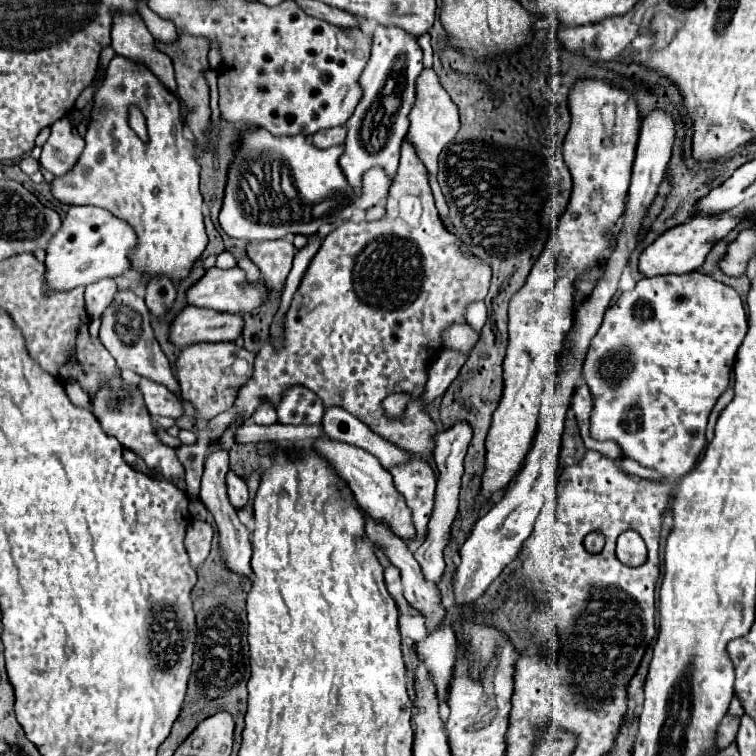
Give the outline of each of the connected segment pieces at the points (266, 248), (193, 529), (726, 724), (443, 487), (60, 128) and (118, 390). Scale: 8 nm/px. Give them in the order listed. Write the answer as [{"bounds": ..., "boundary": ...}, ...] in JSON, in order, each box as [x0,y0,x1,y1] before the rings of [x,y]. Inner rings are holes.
[{"bounds":[245,240,295,294],"boundary":[[[269,240],[269,242],[249,242],[245,250],[247,256],[261,270],[265,282],[271,286],[271,294],[279,292],[291,270],[295,246],[287,240]]]},{"bounds":[185,520,213,568],"boundary":[[[199,520],[199,522],[189,524],[187,536],[185,536],[185,548],[189,552],[193,568],[203,566],[211,550],[211,540],[213,540],[213,528],[207,522]]]},{"bounds":[715,712,739,752],"boundary":[[[727,712],[723,716],[723,722],[719,724],[719,730],[717,730],[717,740],[715,740],[717,742],[717,750],[715,752],[719,752],[719,750],[727,748],[729,744],[733,744],[737,730],[739,730],[739,718],[729,716],[729,712]]]},{"bounds":[413,422,471,582],"boundary":[[[465,422],[455,424],[451,430],[445,434],[435,436],[435,466],[439,470],[437,476],[437,492],[435,492],[435,510],[431,514],[431,522],[427,526],[427,538],[425,542],[413,552],[415,560],[421,564],[423,574],[431,582],[441,582],[441,576],[445,572],[445,560],[443,560],[443,550],[447,546],[449,534],[451,534],[451,524],[457,516],[459,508],[459,488],[461,488],[461,476],[463,476],[463,458],[467,452],[467,446],[471,442],[471,426]]]},{"bounds":[41,118,85,176],"boundary":[[[61,118],[51,126],[51,136],[43,146],[41,166],[55,176],[63,176],[65,172],[69,172],[85,148],[83,138],[75,136],[71,128],[71,122],[67,118]]]},{"bounds":[91,376,185,480],"boundary":[[[119,376],[119,378],[115,378],[115,382],[111,382],[111,386],[101,386],[99,394],[93,394],[93,398],[91,398],[91,412],[99,420],[105,434],[117,438],[123,448],[127,448],[127,450],[135,452],[139,458],[143,458],[147,468],[155,470],[157,476],[167,478],[167,480],[177,480],[177,478],[185,476],[185,470],[175,456],[175,450],[165,446],[159,440],[157,428],[147,412],[147,406],[143,402],[143,394],[139,394],[137,384],[127,384]]]}]

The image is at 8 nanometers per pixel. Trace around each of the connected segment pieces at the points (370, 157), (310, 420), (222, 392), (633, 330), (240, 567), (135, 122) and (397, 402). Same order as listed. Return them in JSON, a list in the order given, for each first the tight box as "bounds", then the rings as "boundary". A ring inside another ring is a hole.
[{"bounds":[339,26,423,192],"boundary":[[[377,26],[373,32],[373,52],[371,58],[361,74],[361,88],[363,88],[363,98],[359,102],[359,106],[355,108],[353,116],[347,120],[347,140],[345,140],[345,154],[339,158],[341,170],[347,176],[351,188],[355,192],[361,190],[361,176],[363,172],[367,172],[373,166],[381,166],[385,168],[385,172],[389,176],[397,174],[397,166],[399,166],[399,152],[401,152],[401,142],[407,134],[407,126],[409,126],[409,112],[415,100],[415,80],[419,76],[419,72],[423,70],[423,50],[417,44],[417,36],[407,34],[403,30],[399,30],[399,26]]]},{"bounds":[277,386,323,424],"boundary":[[[293,386],[287,392],[281,406],[277,406],[277,416],[281,424],[321,424],[323,404],[317,396],[301,386]]]},{"bounds":[177,342,255,422],"boundary":[[[219,342],[219,344],[195,344],[187,346],[179,360],[177,360],[177,378],[181,388],[181,398],[187,400],[195,408],[195,418],[201,422],[209,422],[217,414],[225,412],[233,406],[237,398],[237,390],[251,378],[253,372],[253,358],[255,354],[247,352],[245,348],[235,346],[233,342]],[[237,358],[245,358],[249,364],[249,376],[237,376],[233,372],[233,362]]]},{"bounds":[583,274,747,478],"boundary":[[[701,274],[643,278],[605,312],[603,324],[589,344],[583,362],[583,378],[591,390],[591,436],[615,440],[625,456],[669,478],[685,476],[697,464],[705,448],[707,418],[717,398],[727,390],[737,350],[747,332],[747,316],[739,294]]]},{"bounds":[201,450,253,574],"boundary":[[[215,450],[207,456],[205,460],[205,472],[203,472],[203,480],[201,480],[201,502],[207,506],[207,510],[211,510],[217,530],[219,530],[219,544],[221,544],[221,552],[225,556],[227,566],[237,572],[237,574],[253,574],[251,570],[251,542],[249,542],[249,530],[239,522],[237,518],[237,510],[231,506],[229,498],[227,498],[227,482],[225,482],[225,474],[229,472],[229,452],[225,450]]]},{"bounds":[129,106,149,140],"boundary":[[[129,106],[129,126],[133,128],[133,132],[141,138],[141,140],[149,140],[147,138],[147,126],[145,126],[145,116],[139,108]]]},{"bounds":[383,394,409,416],"boundary":[[[391,394],[391,396],[387,396],[385,400],[383,400],[383,410],[385,410],[385,414],[387,416],[401,416],[403,414],[403,410],[405,410],[405,404],[409,402],[409,396],[407,394]]]}]

